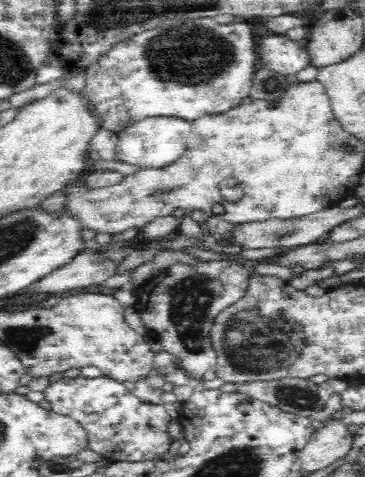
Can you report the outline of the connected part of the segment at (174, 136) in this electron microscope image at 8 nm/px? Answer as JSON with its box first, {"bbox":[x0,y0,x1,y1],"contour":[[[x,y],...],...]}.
{"bbox":[116,115,191,169],"contour":[[[156,115],[143,118],[125,126],[116,141],[116,160],[139,169],[165,168],[173,164],[185,152],[188,136],[191,134],[191,122],[178,117]]]}

